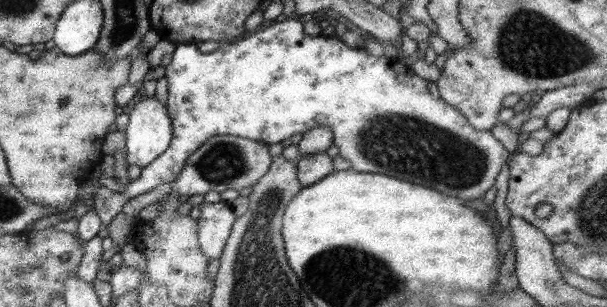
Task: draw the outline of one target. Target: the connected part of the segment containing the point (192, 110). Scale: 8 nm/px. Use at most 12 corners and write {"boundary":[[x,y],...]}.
{"boundary":[[289,17],[210,53],[176,44],[169,148],[326,126],[351,169],[461,200],[511,154],[405,63]]}

